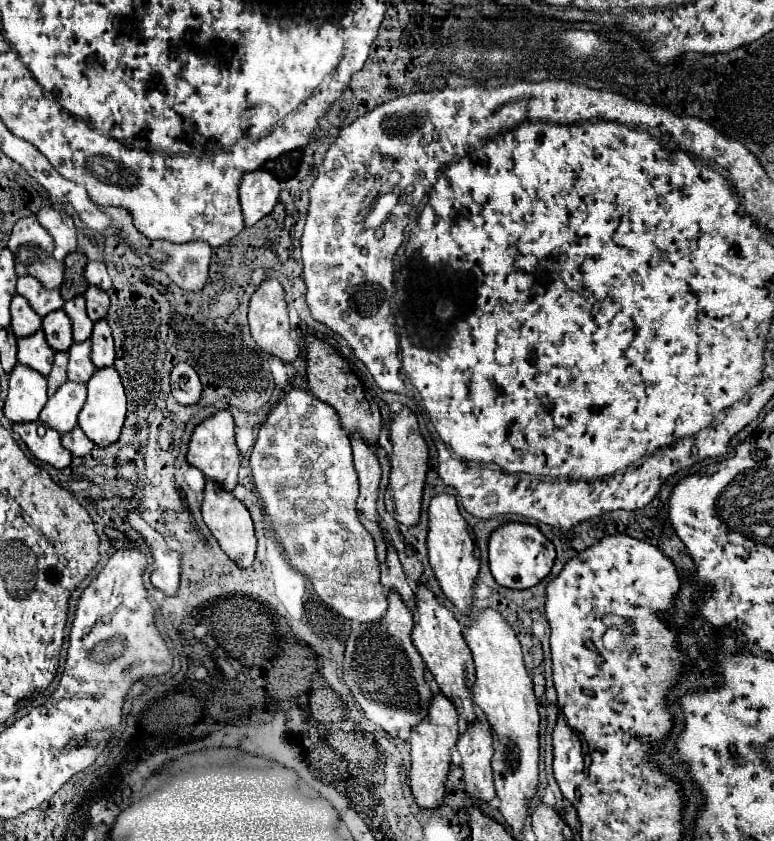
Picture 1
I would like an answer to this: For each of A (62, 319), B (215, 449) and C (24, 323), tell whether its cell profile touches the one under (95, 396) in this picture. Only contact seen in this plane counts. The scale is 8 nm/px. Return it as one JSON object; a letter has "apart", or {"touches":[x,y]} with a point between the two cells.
{"A":"apart","B":"apart","C":"apart"}

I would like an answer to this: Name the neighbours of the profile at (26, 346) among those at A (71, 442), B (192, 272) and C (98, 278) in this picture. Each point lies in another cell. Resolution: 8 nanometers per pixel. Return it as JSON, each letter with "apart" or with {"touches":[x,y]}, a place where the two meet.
{"A":"apart","B":"apart","C":"apart"}

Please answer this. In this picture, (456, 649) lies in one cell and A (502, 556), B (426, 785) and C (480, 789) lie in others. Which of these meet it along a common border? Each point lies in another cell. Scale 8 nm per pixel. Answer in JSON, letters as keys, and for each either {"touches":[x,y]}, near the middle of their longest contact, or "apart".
{"A":"apart","B":{"touches":[452,703]},"C":{"touches":[475,719]}}

